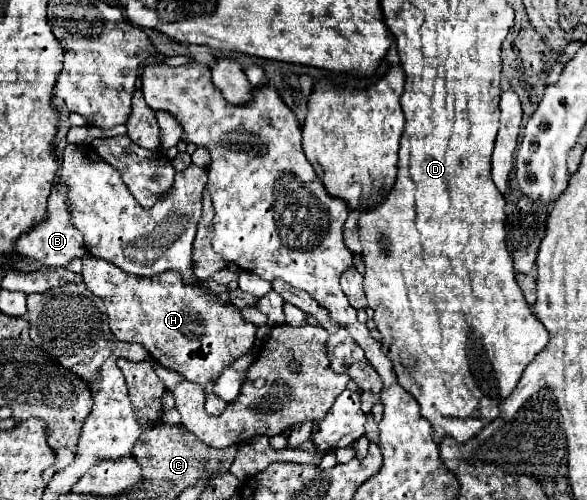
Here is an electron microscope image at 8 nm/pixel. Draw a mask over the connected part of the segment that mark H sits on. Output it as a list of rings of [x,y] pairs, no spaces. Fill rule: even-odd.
[[[89,253],[81,261],[83,283],[105,303],[113,335],[121,341],[141,343],[159,365],[179,371],[187,381],[205,387],[211,379],[219,377],[229,363],[251,351],[255,327],[241,317],[241,311],[235,305],[227,305],[219,301],[217,295],[209,293],[205,281],[193,287],[173,271],[137,277]],[[203,335],[211,335],[205,347]]]

